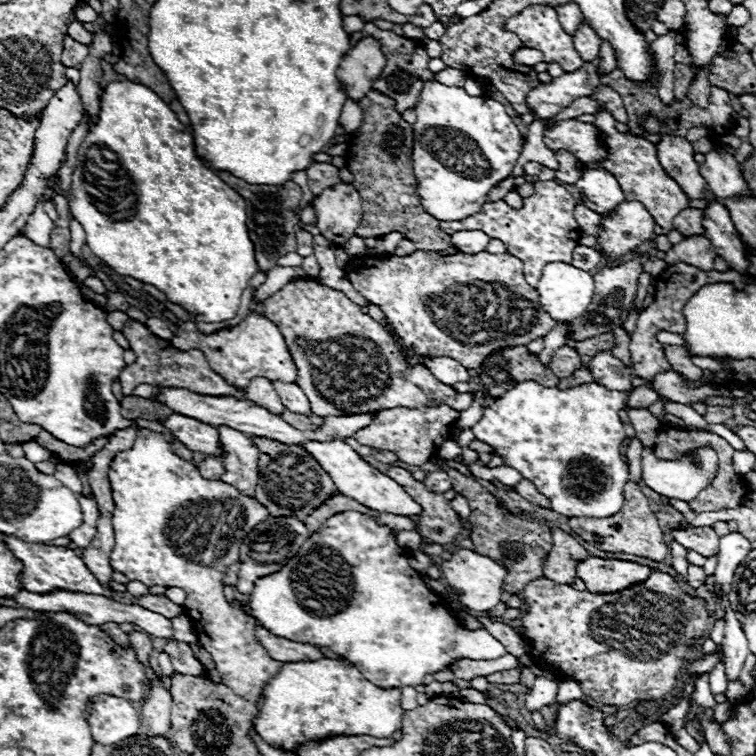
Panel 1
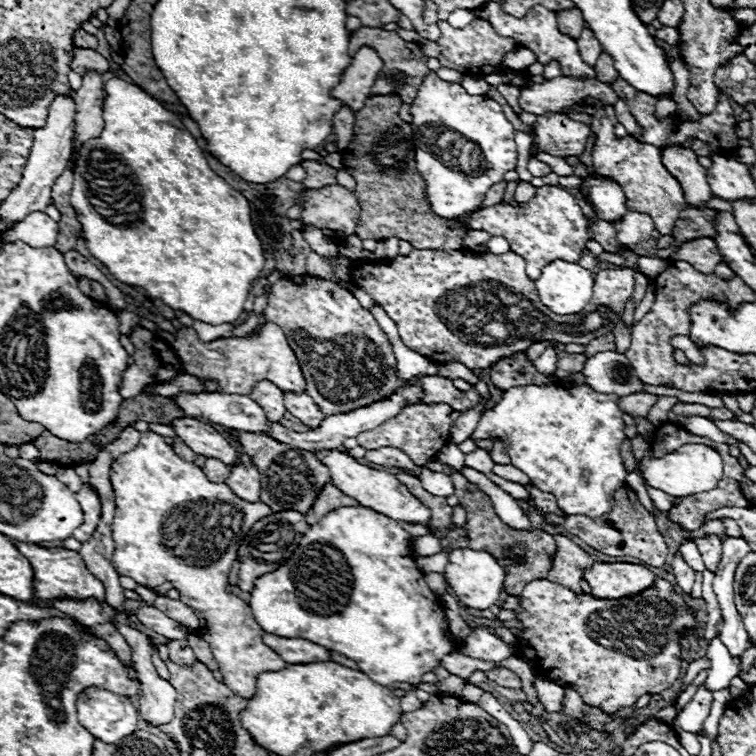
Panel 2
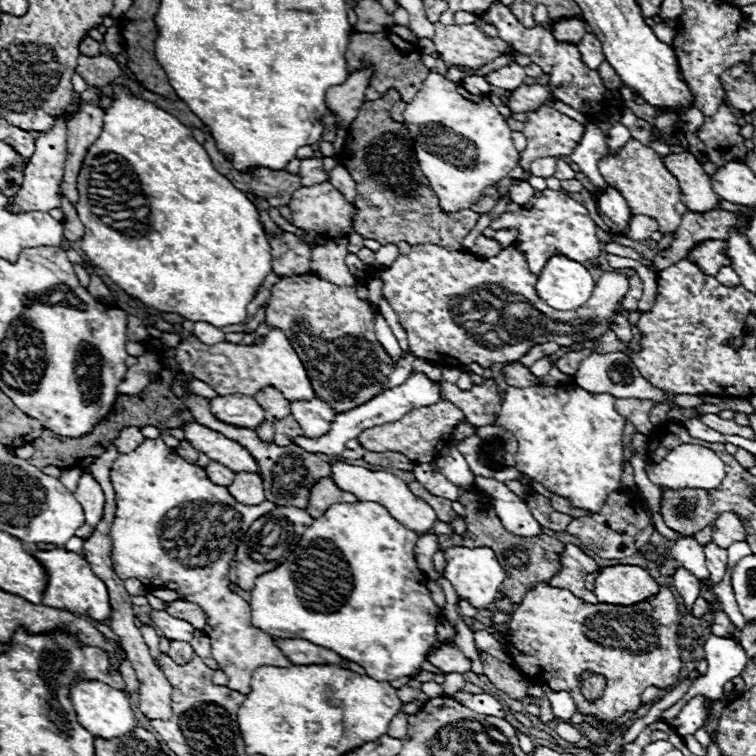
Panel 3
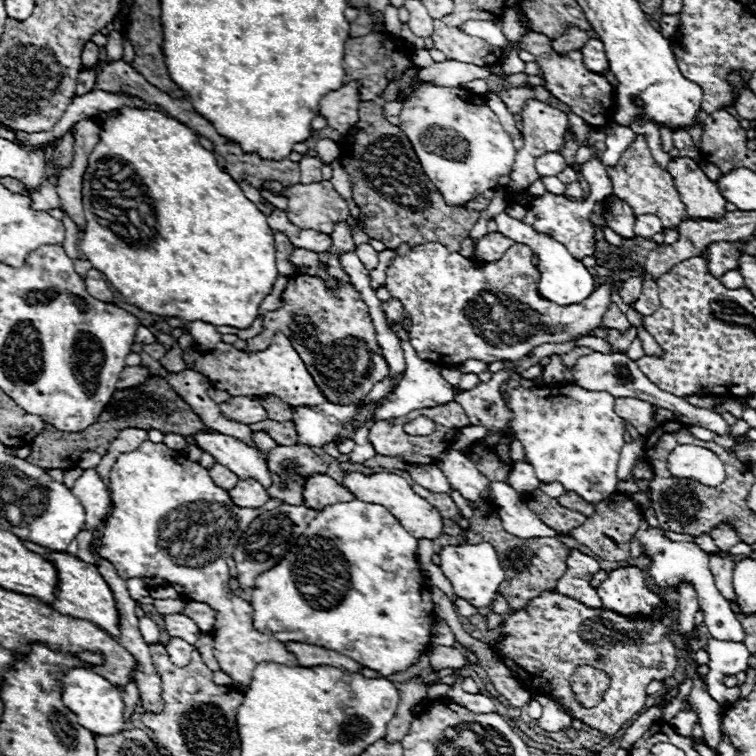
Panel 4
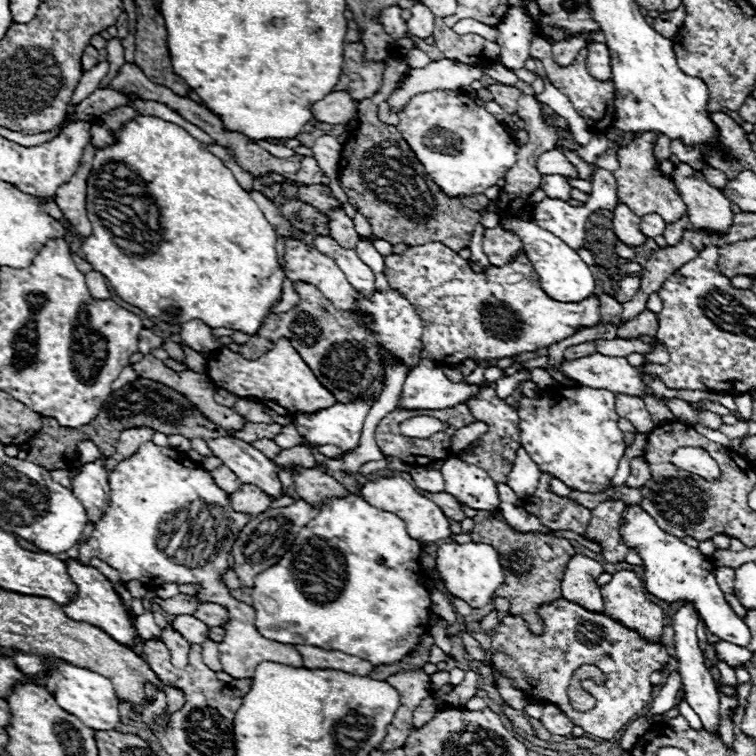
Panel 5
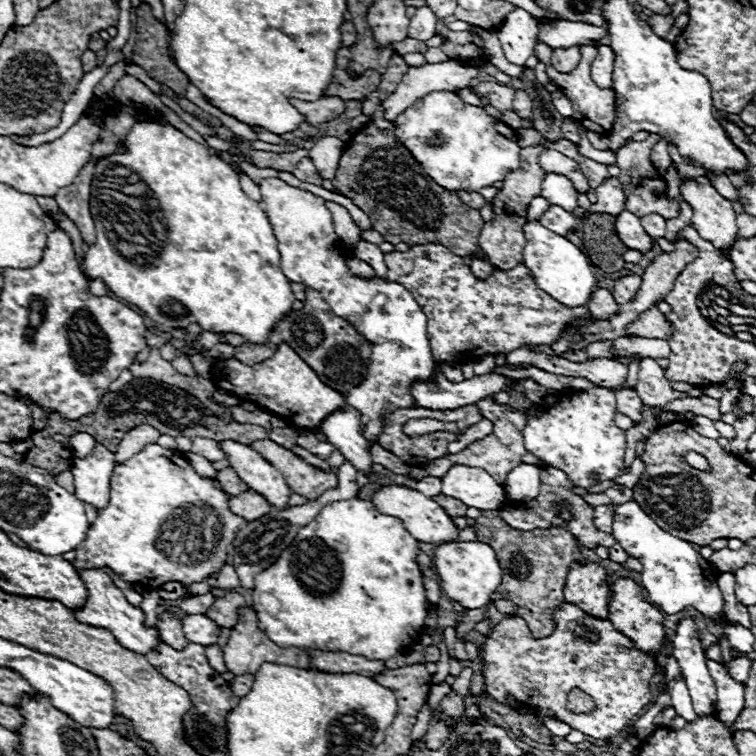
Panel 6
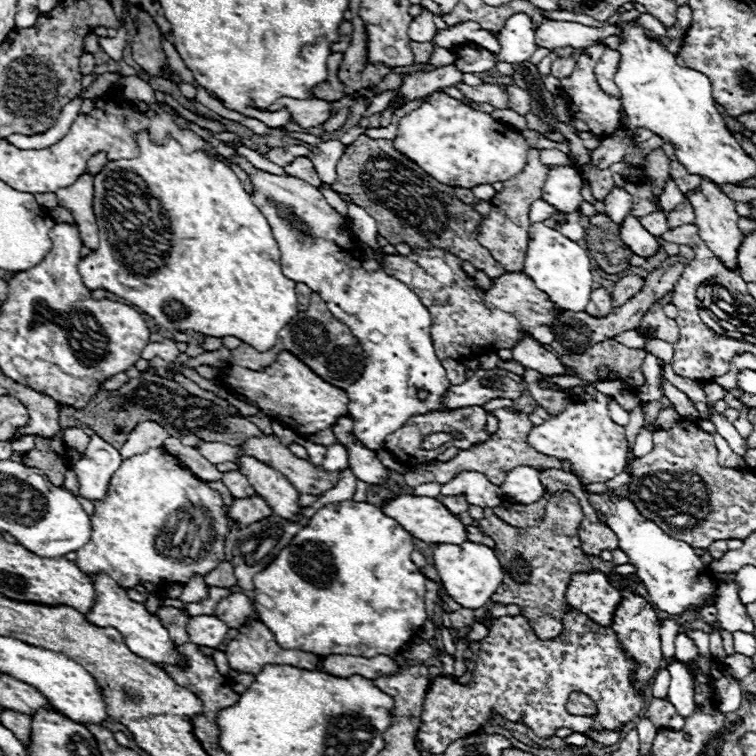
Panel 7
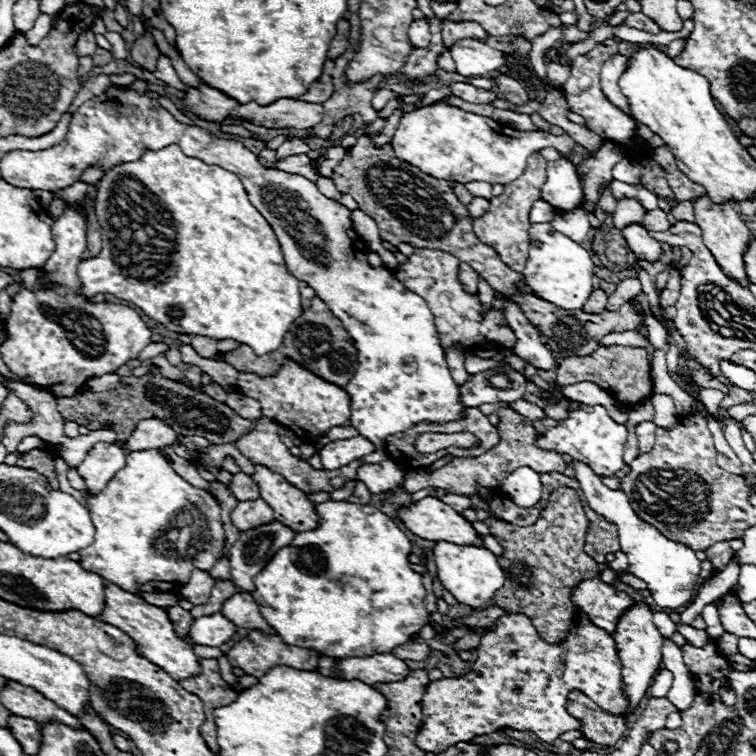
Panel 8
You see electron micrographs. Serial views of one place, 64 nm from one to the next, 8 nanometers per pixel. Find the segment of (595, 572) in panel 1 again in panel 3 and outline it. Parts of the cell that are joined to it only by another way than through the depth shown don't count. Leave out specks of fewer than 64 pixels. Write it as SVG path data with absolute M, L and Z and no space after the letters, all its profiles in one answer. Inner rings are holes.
M630 564L598 568L594 580L594 594L606 604L636 604L656 592L658 584L648 570Z

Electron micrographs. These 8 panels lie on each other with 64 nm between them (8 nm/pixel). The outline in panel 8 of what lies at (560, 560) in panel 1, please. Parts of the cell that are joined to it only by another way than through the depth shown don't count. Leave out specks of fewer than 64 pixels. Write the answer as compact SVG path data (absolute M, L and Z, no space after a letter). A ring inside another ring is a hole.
M598 576L590 580L578 582L572 592L572 602L580 612L588 614L588 618L606 632L614 632L618 618L622 612L634 602L626 592L616 590L614 586L602 582Z

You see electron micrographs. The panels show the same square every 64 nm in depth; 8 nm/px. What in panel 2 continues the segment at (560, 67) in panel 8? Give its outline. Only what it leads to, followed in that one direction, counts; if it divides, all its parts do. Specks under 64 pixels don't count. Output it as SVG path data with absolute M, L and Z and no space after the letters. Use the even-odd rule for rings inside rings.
M576 6L568 8L568 10L562 10L562 12L556 12L556 14L558 14L558 28L560 28L560 32L572 36L574 40L586 28L586 22L582 20L582 12Z

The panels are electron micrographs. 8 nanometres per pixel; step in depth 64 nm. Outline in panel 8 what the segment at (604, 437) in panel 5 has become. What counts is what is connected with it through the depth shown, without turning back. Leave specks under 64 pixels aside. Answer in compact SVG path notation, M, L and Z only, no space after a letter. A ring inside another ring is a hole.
M580 406L578 410L570 410L566 420L560 420L556 426L548 428L544 434L536 434L536 444L542 450L552 450L560 454L568 454L570 458L584 462L598 476L614 476L624 466L624 444L626 444L626 426L614 422L606 408L596 406Z

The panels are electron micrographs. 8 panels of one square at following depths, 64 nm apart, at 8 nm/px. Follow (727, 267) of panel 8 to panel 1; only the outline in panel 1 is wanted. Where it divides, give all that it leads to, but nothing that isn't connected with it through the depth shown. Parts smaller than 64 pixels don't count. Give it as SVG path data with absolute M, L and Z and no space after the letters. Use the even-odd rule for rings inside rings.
M662 136L656 148L662 168L666 168L666 174L672 180L678 180L678 186L686 192L686 196L690 200L704 198L708 186L698 172L698 164L692 158L692 144L680 136Z

